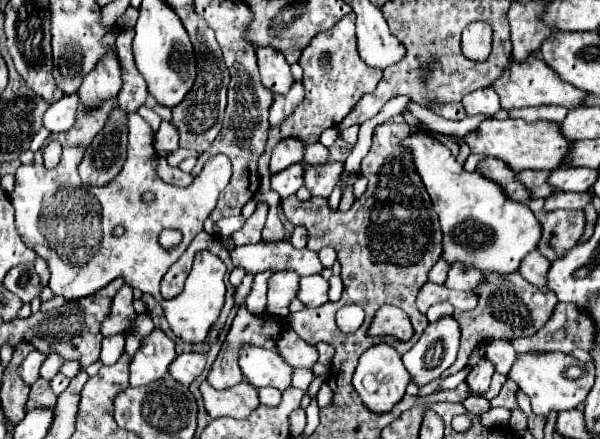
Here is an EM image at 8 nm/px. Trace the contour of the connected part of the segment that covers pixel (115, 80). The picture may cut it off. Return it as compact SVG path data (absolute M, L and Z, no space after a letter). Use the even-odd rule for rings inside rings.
M108 53L92 73L88 73L78 89L80 109L96 109L102 101L108 101L118 95L122 87L118 59Z

